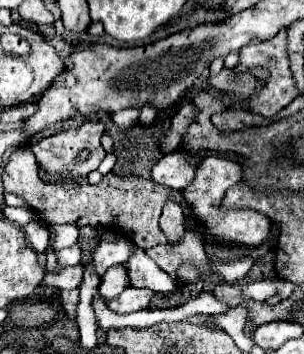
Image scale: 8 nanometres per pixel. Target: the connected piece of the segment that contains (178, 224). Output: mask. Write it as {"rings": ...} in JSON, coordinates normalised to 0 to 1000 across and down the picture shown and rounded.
{"rings":[[[549,556],[523,636],[543,653],[556,686],[595,681],[595,669],[609,658],[609,607],[602,607],[602,585],[569,556]]]}

